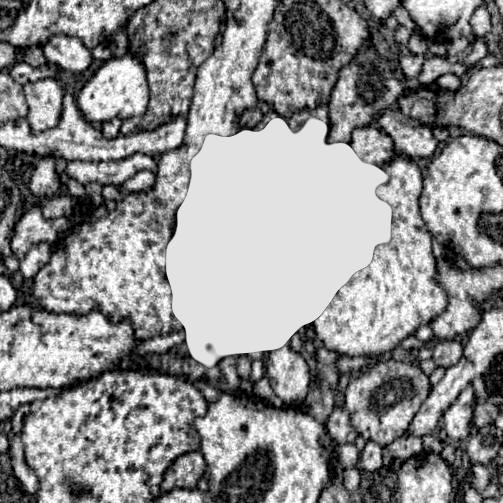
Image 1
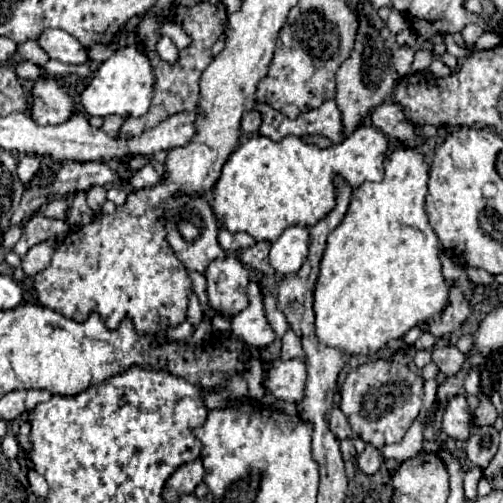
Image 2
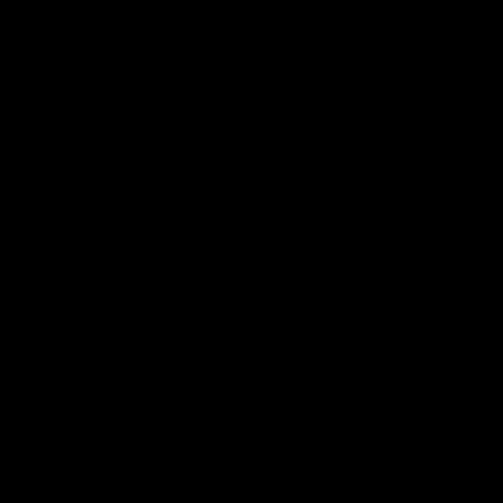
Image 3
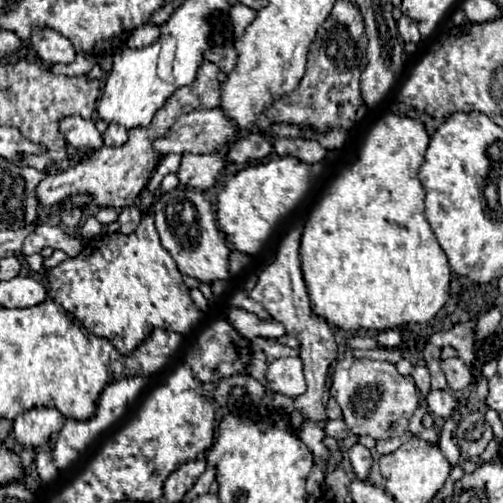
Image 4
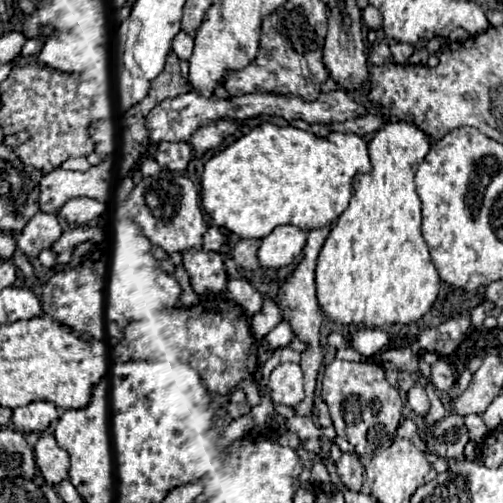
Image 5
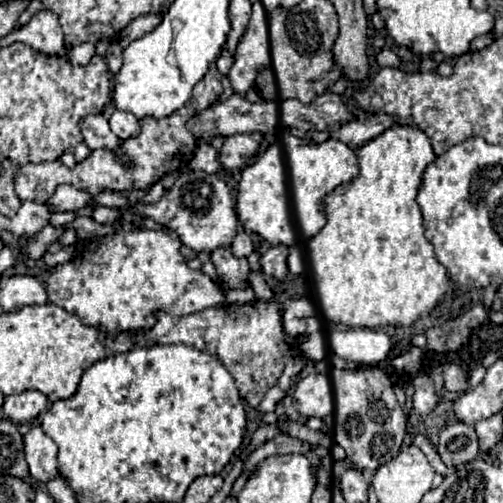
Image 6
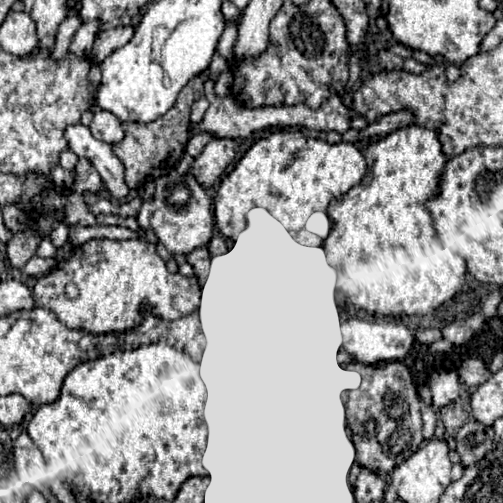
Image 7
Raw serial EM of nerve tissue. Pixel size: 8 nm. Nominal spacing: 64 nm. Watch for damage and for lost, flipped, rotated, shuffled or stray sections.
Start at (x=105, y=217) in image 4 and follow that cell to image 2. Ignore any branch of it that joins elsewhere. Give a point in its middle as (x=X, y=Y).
(x=97, y=197)

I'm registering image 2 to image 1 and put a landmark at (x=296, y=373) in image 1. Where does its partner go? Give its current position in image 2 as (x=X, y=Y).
(x=292, y=374)

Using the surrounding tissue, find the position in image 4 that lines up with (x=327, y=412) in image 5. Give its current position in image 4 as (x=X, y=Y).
(x=335, y=407)

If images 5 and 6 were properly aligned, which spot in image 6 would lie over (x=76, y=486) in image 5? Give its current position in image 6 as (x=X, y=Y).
(x=61, y=477)

